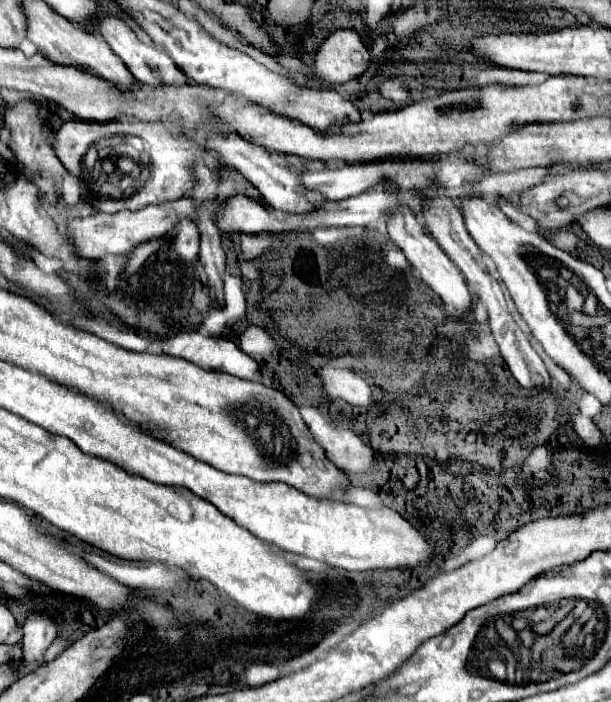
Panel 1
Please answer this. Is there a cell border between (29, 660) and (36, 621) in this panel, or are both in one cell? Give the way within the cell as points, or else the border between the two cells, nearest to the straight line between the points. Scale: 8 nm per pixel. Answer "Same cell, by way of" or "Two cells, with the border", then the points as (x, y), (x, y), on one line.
Same cell, by way of (36, 641)

